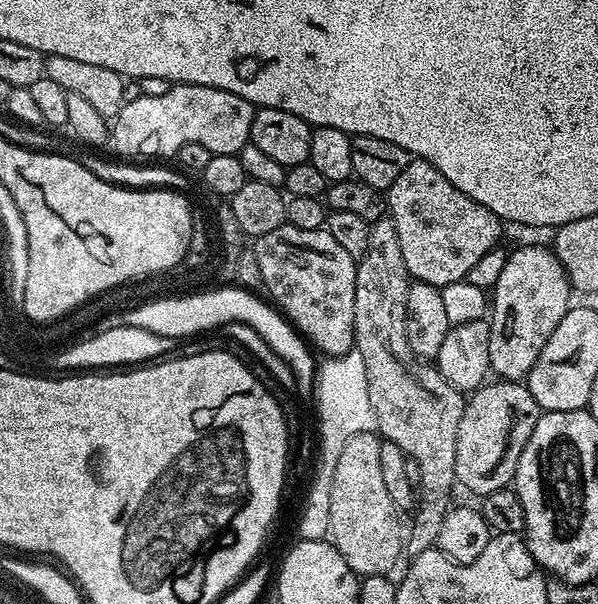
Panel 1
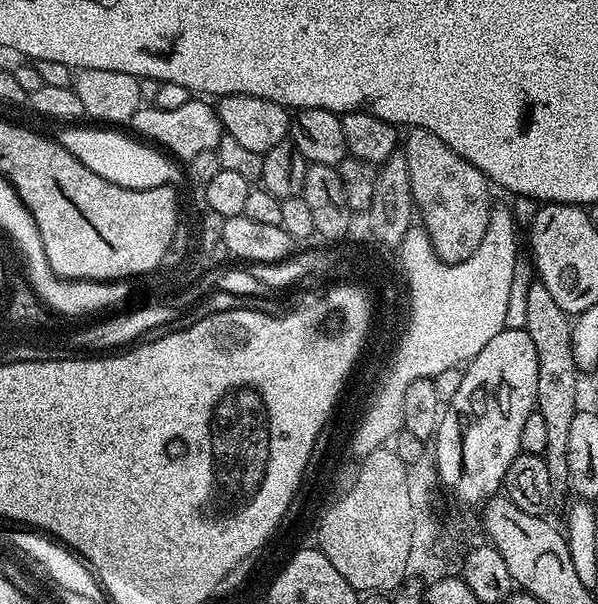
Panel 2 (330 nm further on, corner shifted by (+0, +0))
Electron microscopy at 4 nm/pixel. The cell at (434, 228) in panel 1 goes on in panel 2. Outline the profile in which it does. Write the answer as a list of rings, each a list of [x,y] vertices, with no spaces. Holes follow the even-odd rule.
[[[413,128],[407,134],[409,135],[408,141],[405,144],[403,141],[402,154],[408,163],[412,202],[418,209],[419,223],[428,233],[428,240],[432,243],[433,252],[445,264],[462,262],[466,258],[470,258],[470,254],[474,254],[474,250],[478,250],[478,246],[482,246],[482,242],[486,238],[486,226],[490,222],[490,214],[494,207],[490,181],[482,174],[482,170],[478,170],[458,154],[454,154],[454,150],[450,150],[450,146],[446,146],[437,136],[430,134],[424,128]]]

